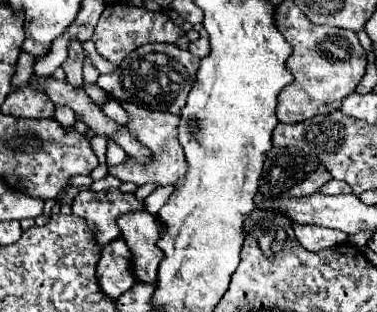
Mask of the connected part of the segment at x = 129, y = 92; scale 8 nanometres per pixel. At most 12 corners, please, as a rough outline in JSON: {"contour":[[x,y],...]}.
{"contour":[[137,47],[97,85],[119,103],[179,115],[199,59]]}

